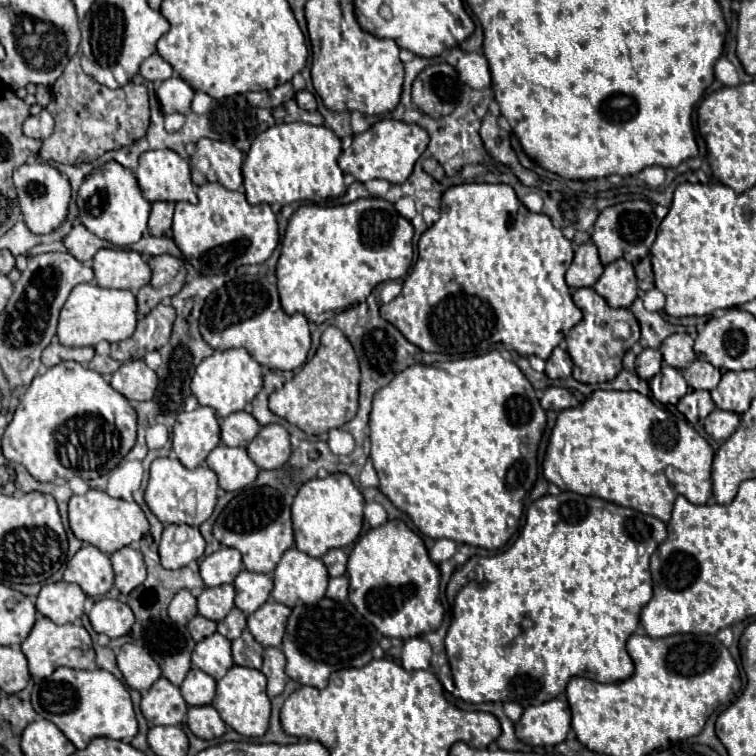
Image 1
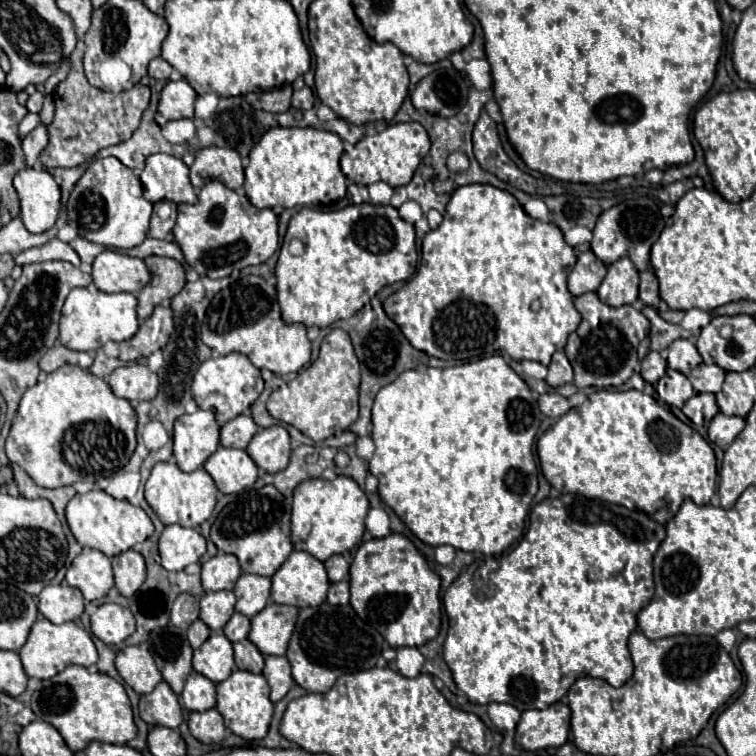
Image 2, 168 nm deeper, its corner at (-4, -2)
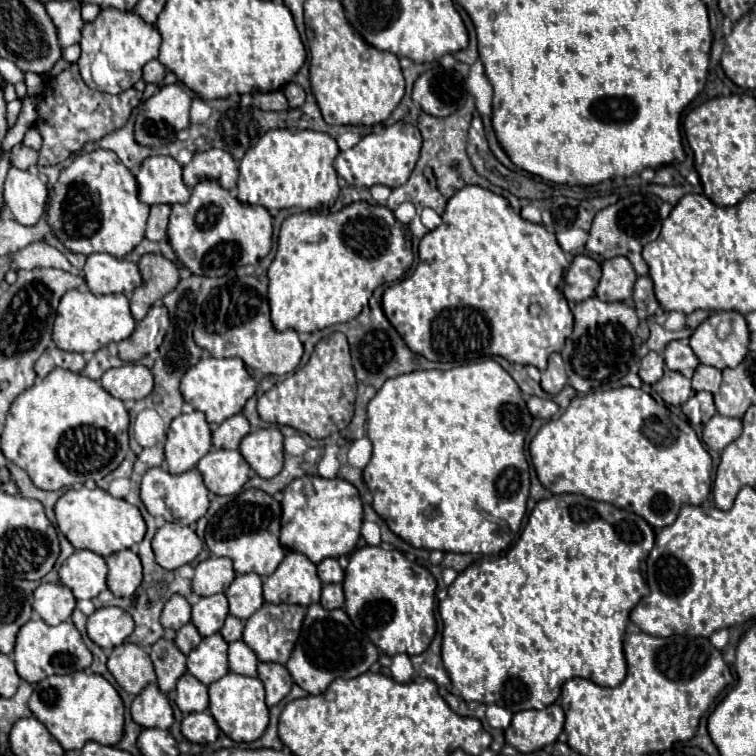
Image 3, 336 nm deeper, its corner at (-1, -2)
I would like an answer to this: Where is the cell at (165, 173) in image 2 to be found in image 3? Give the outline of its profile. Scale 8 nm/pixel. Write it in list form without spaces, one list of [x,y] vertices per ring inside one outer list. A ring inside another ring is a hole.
[[[150,156],[136,174],[144,204],[186,204],[190,190],[182,182],[182,166],[170,156]]]

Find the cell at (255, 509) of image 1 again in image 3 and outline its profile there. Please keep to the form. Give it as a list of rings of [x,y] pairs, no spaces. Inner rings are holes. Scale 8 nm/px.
[[[242,490],[210,518],[204,540],[214,556],[230,558],[238,574],[256,572],[260,576],[268,576],[286,556],[286,550],[278,542],[280,514],[280,502],[270,494],[262,490]]]

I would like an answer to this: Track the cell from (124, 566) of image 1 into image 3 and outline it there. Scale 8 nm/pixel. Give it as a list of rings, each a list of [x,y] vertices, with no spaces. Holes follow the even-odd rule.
[[[132,550],[114,552],[106,558],[108,588],[114,596],[132,596],[142,582],[142,564]]]

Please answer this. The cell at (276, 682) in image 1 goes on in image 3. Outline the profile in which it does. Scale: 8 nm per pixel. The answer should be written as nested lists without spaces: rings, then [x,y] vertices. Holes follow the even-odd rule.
[[[260,662],[258,678],[264,682],[266,688],[266,706],[276,706],[294,684],[290,672],[276,662]]]

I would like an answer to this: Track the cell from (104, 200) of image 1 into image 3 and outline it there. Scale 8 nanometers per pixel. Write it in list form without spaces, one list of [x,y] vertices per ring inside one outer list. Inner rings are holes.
[[[92,150],[92,152],[80,152],[72,160],[72,164],[60,172],[60,178],[54,184],[54,194],[48,204],[48,224],[54,236],[64,244],[64,248],[74,254],[88,256],[94,252],[108,252],[116,258],[124,258],[142,242],[148,210],[150,206],[138,200],[136,178],[120,162],[120,158],[112,150]]]

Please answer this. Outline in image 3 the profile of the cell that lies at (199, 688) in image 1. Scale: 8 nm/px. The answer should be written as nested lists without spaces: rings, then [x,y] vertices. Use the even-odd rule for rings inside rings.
[[[186,672],[176,684],[174,702],[184,714],[206,710],[208,708],[208,688],[202,682],[198,682],[190,672]]]

